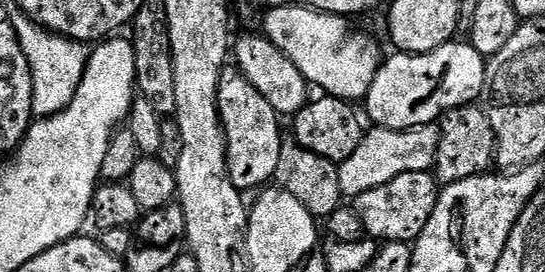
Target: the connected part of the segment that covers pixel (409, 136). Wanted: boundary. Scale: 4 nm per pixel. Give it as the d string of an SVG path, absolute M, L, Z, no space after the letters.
M436 123L419 125L417 129L369 128L354 155L339 162L338 183L342 183L345 198L355 199L362 191L374 191L374 187L382 187L382 183L390 183L390 179L398 179L398 175L429 172L435 166L439 143L440 127Z

